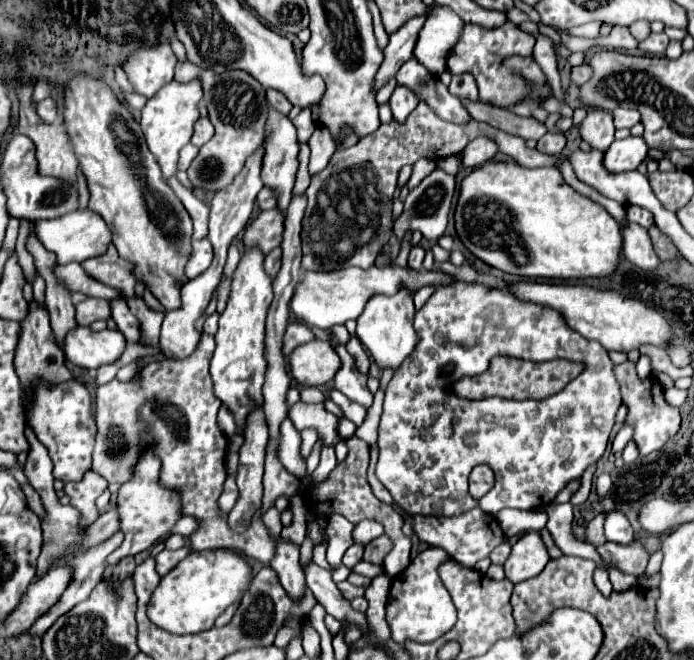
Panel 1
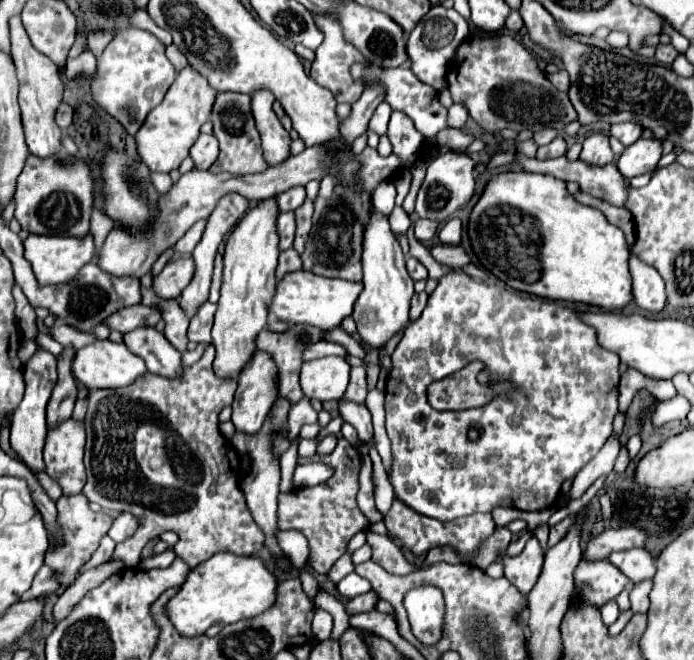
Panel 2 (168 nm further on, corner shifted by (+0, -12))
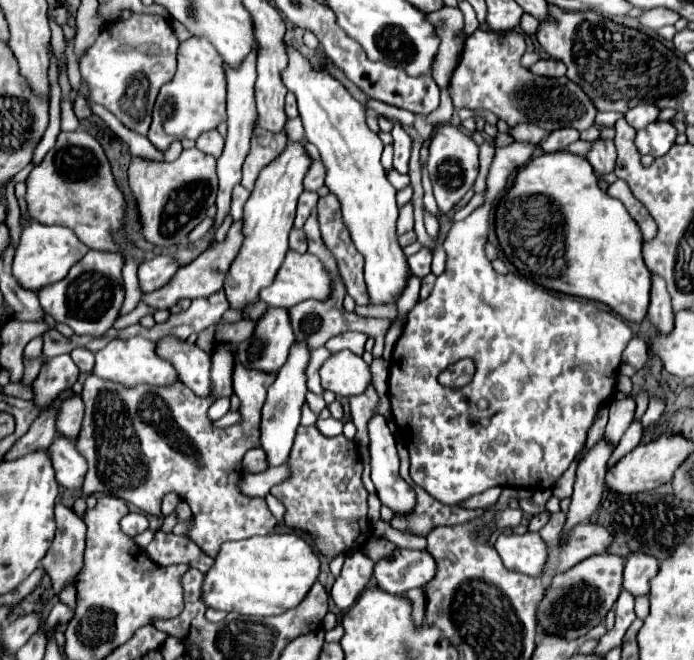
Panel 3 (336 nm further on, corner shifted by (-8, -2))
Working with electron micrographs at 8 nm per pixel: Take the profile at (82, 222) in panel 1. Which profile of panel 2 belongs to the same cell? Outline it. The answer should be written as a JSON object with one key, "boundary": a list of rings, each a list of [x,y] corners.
{"boundary":[[[30,234],[24,240],[24,258],[28,258],[40,286],[52,286],[52,284],[62,284],[72,280],[78,274],[78,270],[92,260],[92,256],[94,256],[94,242],[90,234],[82,238]]]}

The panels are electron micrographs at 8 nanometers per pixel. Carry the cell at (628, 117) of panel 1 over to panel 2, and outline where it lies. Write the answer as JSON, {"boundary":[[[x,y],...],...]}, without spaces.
{"boundary":[[[622,122],[622,124],[614,124],[610,134],[616,136],[624,146],[630,146],[642,136],[642,130],[644,128],[640,124],[636,124],[636,122]]]}

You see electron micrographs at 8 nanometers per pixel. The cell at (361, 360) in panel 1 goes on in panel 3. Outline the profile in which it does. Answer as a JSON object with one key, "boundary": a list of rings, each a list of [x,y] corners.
{"boundary":[[[370,384],[362,394],[356,394],[350,398],[350,410],[352,410],[352,422],[356,426],[356,442],[360,446],[368,446],[368,430],[366,424],[370,416],[374,416],[374,408],[378,404],[378,394],[374,386]]]}

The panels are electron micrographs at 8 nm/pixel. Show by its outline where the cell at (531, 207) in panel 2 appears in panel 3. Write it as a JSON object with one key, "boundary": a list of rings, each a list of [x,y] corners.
{"boundary":[[[542,154],[518,168],[512,186],[496,204],[498,244],[516,270],[538,286],[608,304],[630,322],[642,322],[650,302],[650,270],[642,260],[642,234],[626,208],[598,188],[598,178],[584,156]]]}

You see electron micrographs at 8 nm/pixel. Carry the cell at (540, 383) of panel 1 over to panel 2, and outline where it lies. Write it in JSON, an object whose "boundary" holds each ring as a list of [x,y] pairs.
{"boundary":[[[480,362],[466,364],[460,372],[446,376],[428,386],[428,402],[436,410],[466,410],[488,404],[496,394],[496,384],[482,386],[476,374],[482,370]]]}

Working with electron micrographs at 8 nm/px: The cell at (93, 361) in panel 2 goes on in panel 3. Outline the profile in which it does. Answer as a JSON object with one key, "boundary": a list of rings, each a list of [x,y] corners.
{"boundary":[[[134,336],[128,340],[112,340],[108,342],[102,350],[96,354],[96,364],[94,364],[94,374],[104,380],[114,380],[124,386],[136,386],[136,384],[154,384],[154,386],[166,386],[178,380],[176,370],[170,366],[170,362],[162,360],[154,352],[154,342]]]}

